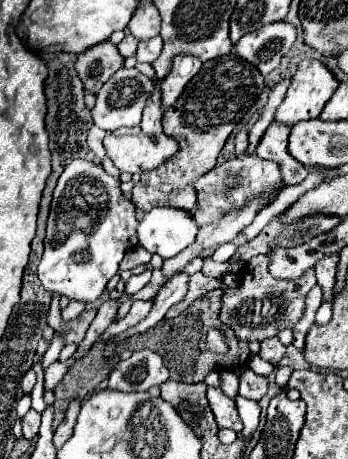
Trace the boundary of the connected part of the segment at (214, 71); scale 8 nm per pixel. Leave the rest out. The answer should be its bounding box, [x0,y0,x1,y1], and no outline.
[133,52,261,212]

